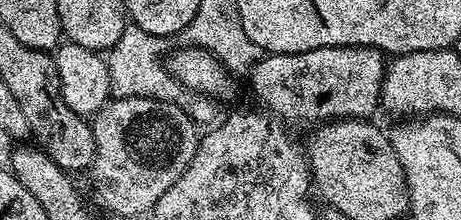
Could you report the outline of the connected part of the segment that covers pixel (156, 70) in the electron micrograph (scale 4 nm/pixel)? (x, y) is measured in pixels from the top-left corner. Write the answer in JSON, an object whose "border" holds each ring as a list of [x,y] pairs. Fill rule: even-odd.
{"border":[[[128,23],[117,43],[106,55],[108,74],[111,77],[111,94],[117,97],[150,97],[156,101],[172,101],[186,106],[188,114],[197,128],[207,131],[215,128],[222,119],[217,102],[203,95],[186,93],[183,85],[169,75],[167,66],[158,61],[158,55],[166,45],[165,38],[150,35],[137,25]]]}

